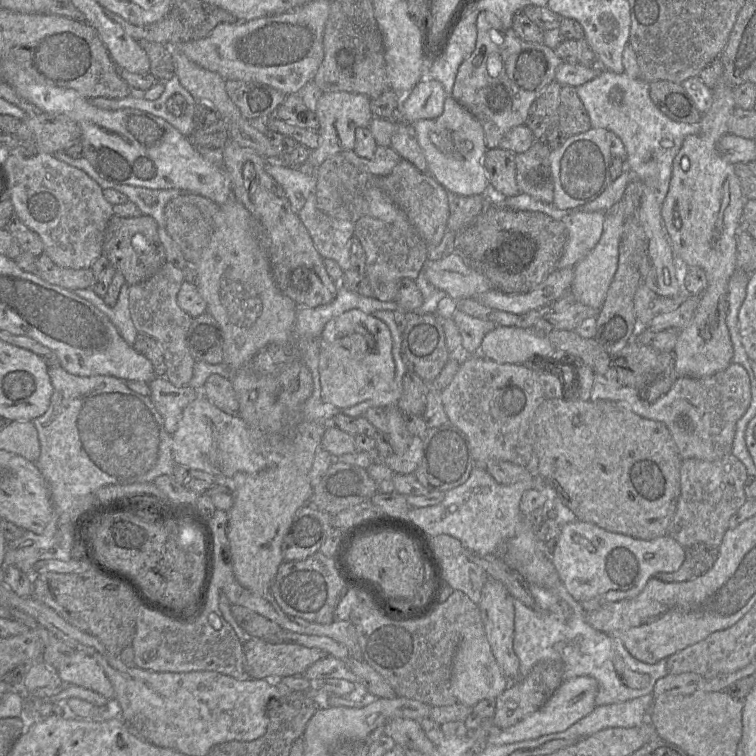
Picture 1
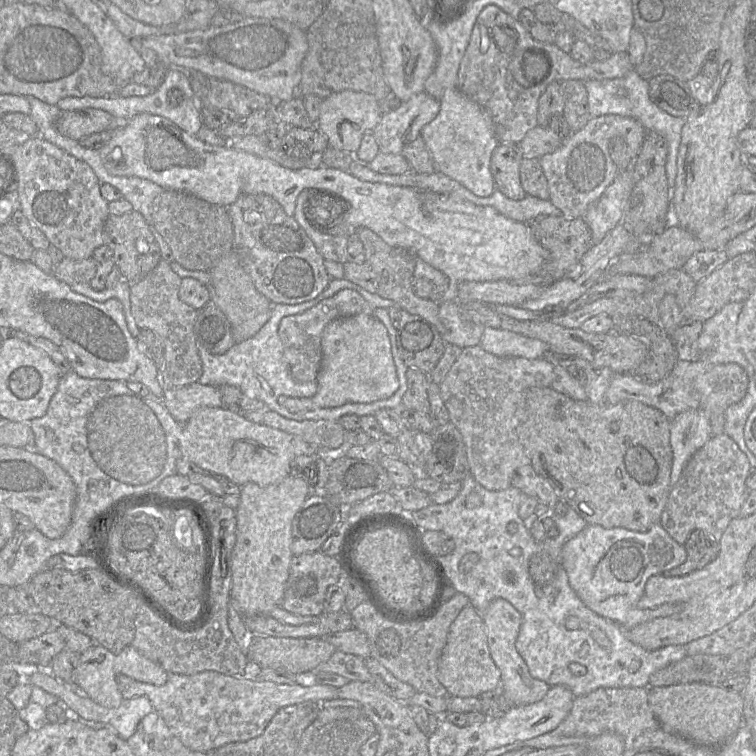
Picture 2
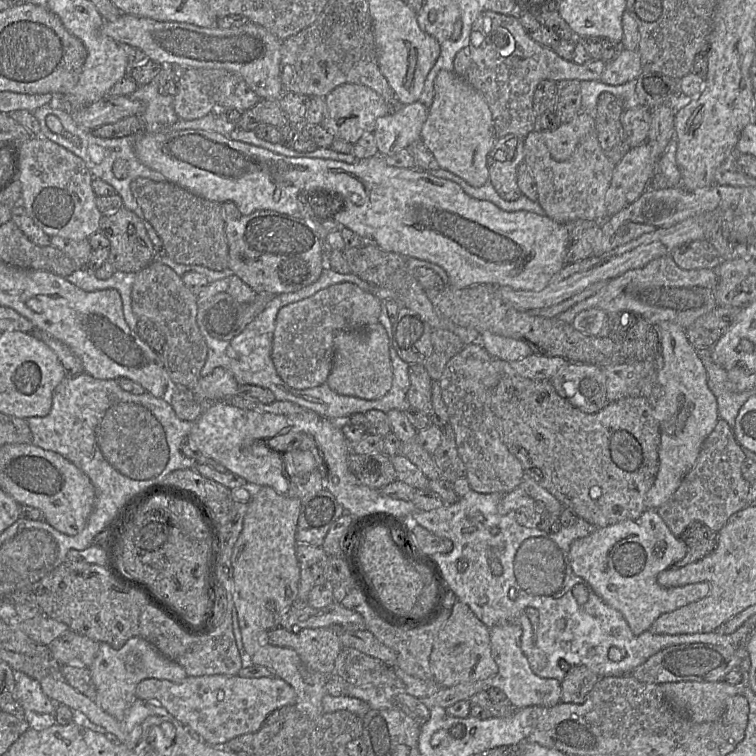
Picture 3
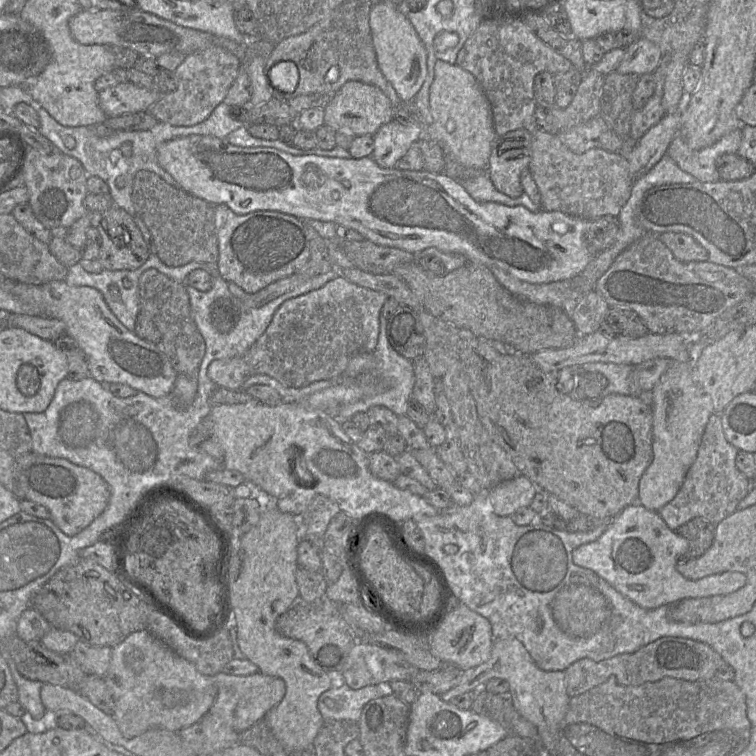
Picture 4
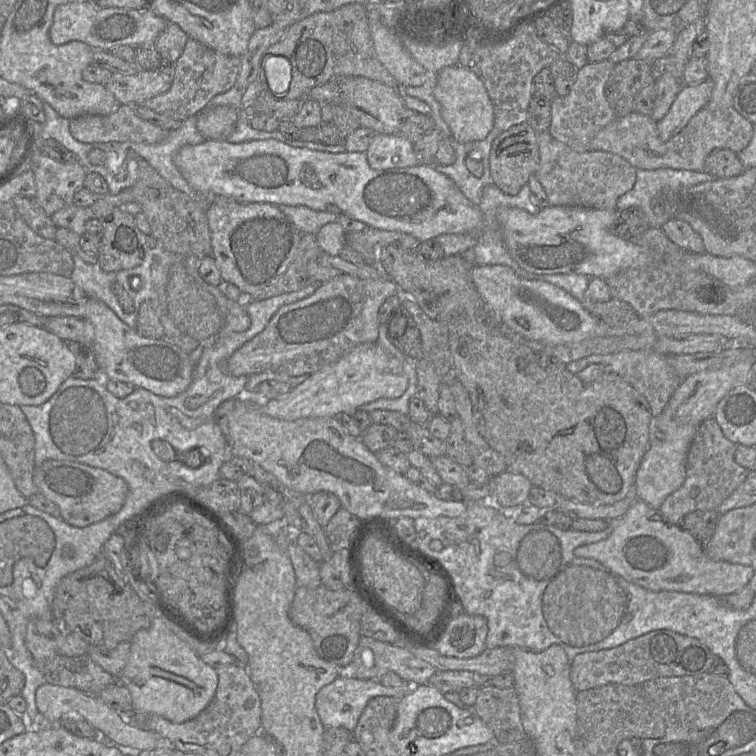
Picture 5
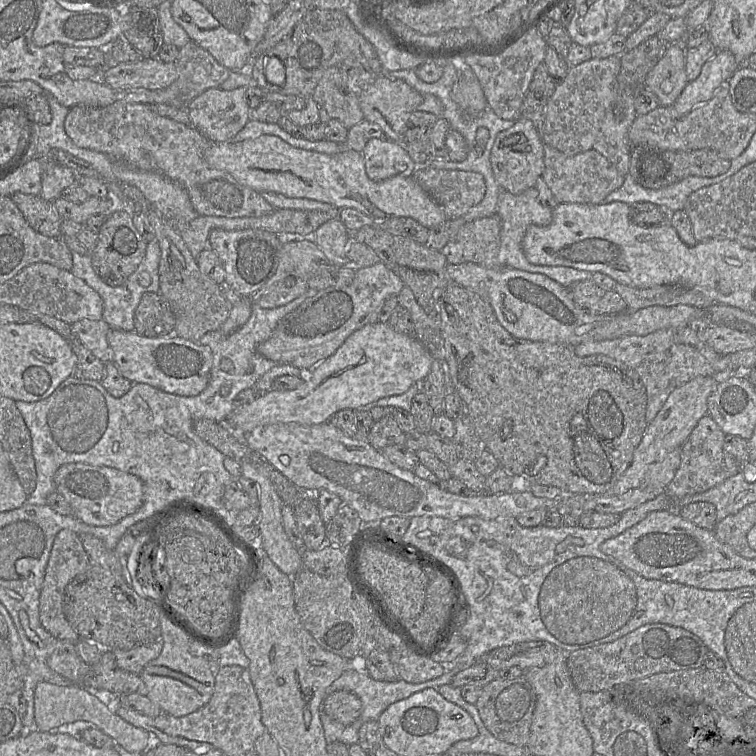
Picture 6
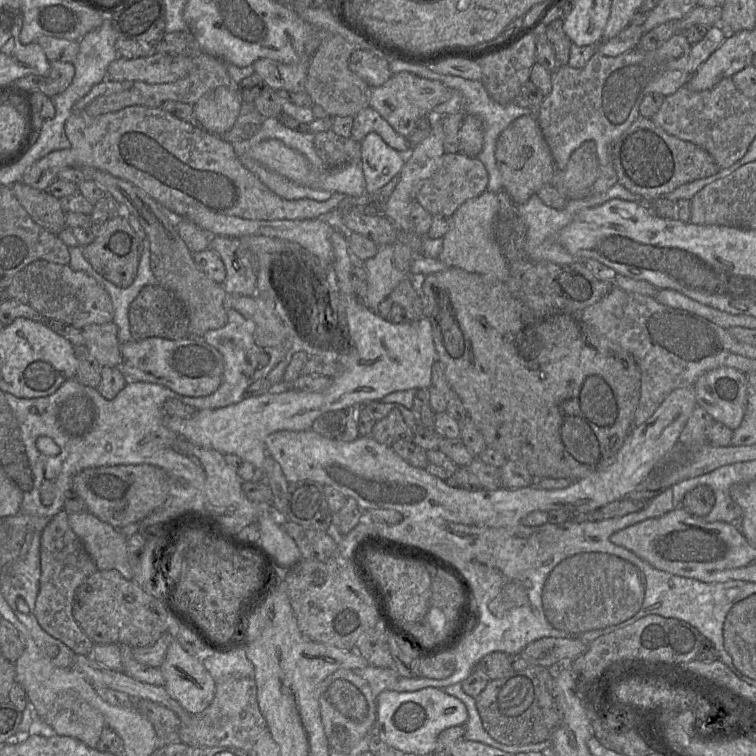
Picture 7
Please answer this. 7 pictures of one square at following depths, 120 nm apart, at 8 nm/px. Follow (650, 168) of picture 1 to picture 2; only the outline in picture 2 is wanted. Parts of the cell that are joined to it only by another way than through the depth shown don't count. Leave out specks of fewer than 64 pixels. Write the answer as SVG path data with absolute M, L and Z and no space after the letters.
M630 70L625 76L620 78L587 80L584 82L584 87L587 92L590 118L597 118L604 115L631 117L639 121L646 131L655 131L665 138L668 145L665 173L668 186L672 191L675 187L677 155L685 118L671 116L659 109L649 98L648 81L641 78L635 70Z

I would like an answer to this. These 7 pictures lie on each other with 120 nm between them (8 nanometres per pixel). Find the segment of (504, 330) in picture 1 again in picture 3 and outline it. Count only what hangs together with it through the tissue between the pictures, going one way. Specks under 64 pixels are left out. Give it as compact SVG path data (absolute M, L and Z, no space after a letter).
M490 332L481 333L478 342L492 357L507 362L520 360L533 354L531 348L523 341Z

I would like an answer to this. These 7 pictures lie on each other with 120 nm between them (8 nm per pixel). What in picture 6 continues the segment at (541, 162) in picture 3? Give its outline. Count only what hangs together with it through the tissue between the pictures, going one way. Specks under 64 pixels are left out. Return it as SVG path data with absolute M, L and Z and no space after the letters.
M544 145L544 171L541 176L558 203L601 204L623 184L621 175L609 160L596 150L567 155Z

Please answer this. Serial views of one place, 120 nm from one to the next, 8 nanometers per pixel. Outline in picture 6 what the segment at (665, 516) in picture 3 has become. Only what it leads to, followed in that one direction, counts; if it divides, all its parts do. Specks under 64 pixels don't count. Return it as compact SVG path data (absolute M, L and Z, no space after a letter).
M708 413L698 421L681 446L680 465L665 489L673 502L710 490L742 470L742 464L724 451L724 438L725 434Z

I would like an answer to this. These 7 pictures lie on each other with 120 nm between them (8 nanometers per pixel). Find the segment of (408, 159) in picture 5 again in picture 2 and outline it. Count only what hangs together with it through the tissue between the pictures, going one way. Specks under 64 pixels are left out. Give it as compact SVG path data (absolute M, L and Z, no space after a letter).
M420 92L399 107L381 115L372 133L383 153L399 154L403 147L421 135L422 128L439 113L440 100Z

